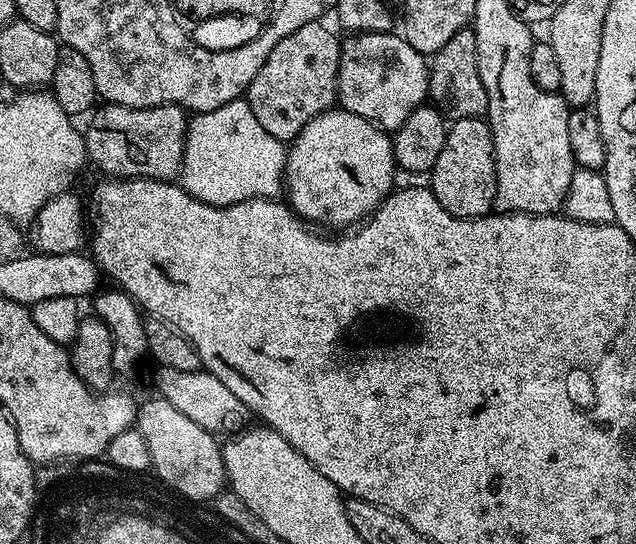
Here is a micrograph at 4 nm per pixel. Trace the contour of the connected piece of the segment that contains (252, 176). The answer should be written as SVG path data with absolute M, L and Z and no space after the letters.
M241 98L234 102L226 102L226 106L218 106L218 110L202 112L189 119L178 183L195 200L213 204L215 208L247 200L276 198L284 188L284 164L287 160L285 141L269 134L262 127L262 122L254 118L254 110L250 110L247 99Z

